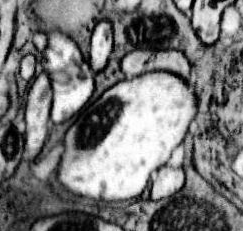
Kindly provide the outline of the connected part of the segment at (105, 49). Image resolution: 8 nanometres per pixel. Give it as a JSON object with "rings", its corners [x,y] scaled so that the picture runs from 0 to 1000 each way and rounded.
{"rings":[[[420,87],[395,104],[379,139],[379,190],[370,190],[370,286],[387,312],[412,312],[461,225],[461,95]]]}

